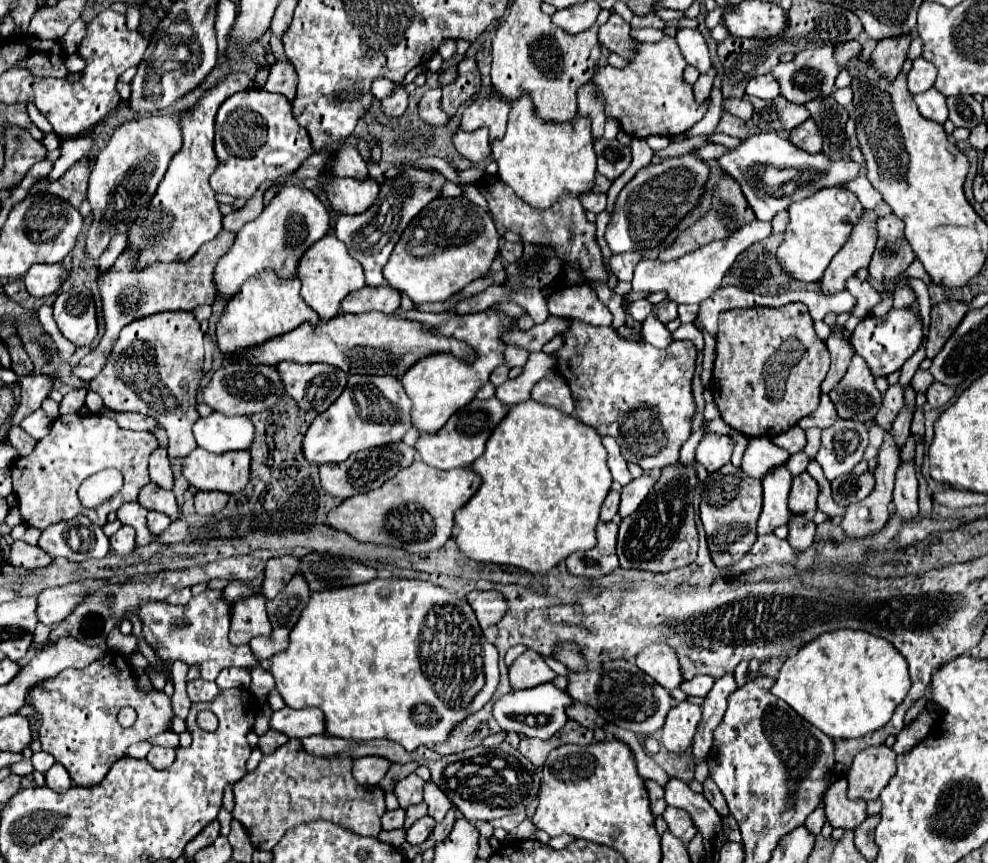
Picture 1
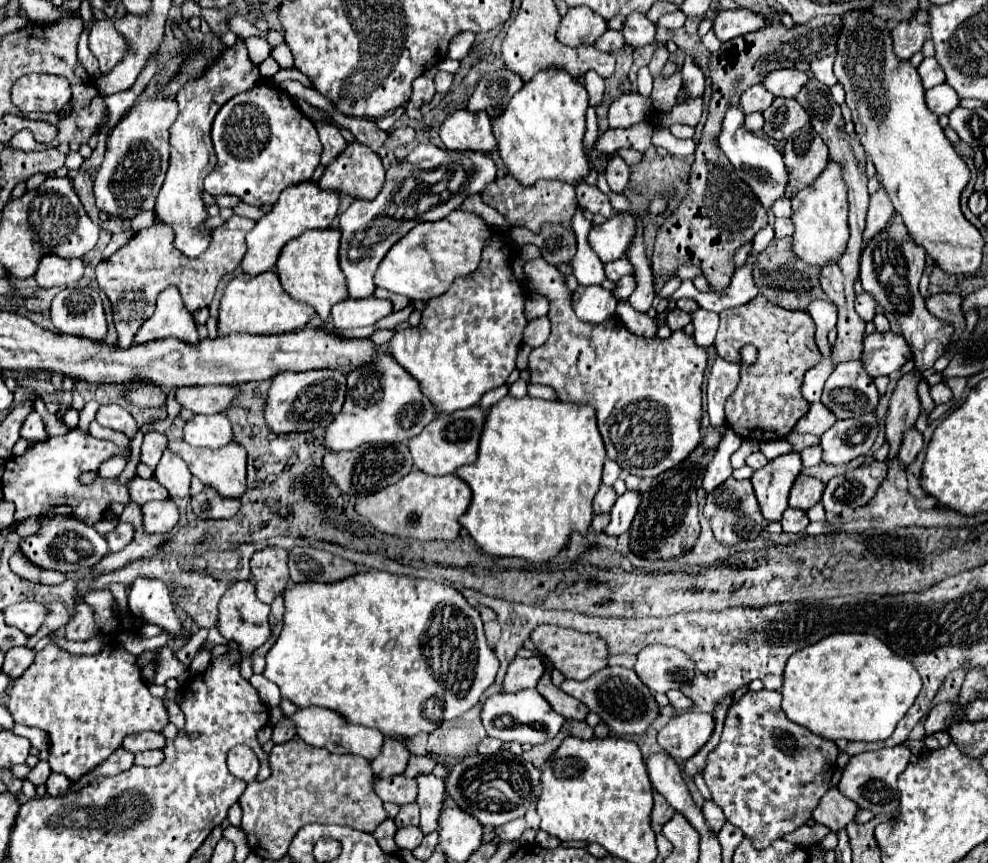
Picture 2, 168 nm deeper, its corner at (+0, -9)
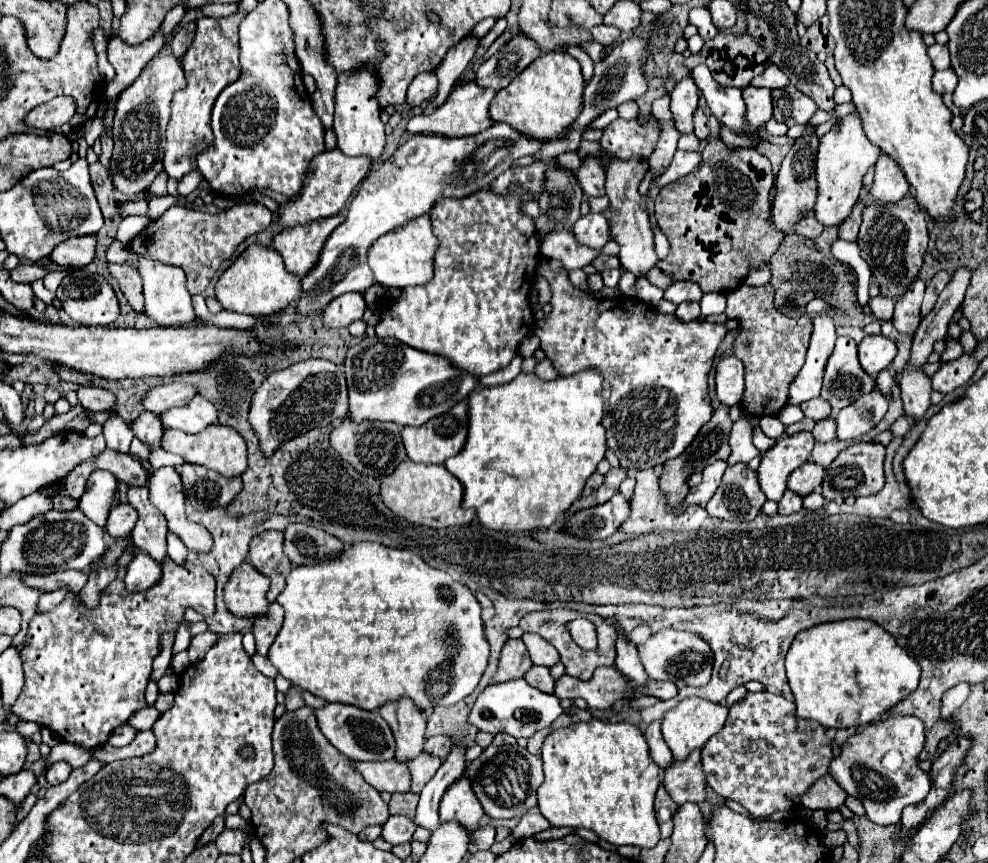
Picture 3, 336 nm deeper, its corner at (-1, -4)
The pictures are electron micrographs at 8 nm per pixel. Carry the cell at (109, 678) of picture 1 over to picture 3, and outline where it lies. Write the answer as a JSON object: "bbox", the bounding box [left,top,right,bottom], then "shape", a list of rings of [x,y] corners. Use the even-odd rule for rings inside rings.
{"bbox":[11,558,215,752],"shape":[[[167,558],[163,564],[163,580],[151,592],[129,592],[121,580],[115,580],[103,592],[95,612],[87,612],[79,604],[79,596],[67,596],[57,608],[37,614],[29,624],[27,646],[21,650],[25,686],[11,706],[11,714],[29,718],[61,734],[63,742],[77,744],[89,752],[103,746],[117,726],[127,724],[137,710],[149,706],[145,700],[145,684],[151,678],[153,658],[159,654],[159,638],[165,630],[175,632],[179,628],[187,606],[211,618],[215,612],[215,578],[203,566],[187,564],[181,568]]]}

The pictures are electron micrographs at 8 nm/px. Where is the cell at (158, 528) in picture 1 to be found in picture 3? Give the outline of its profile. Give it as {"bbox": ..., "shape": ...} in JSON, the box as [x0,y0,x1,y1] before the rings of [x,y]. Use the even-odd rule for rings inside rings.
{"bbox":[129,488,167,564],"shape":[[[129,488],[129,504],[137,510],[139,520],[131,532],[131,538],[139,550],[147,552],[155,562],[163,564],[167,558],[167,520],[165,516],[149,502],[147,488]]]}

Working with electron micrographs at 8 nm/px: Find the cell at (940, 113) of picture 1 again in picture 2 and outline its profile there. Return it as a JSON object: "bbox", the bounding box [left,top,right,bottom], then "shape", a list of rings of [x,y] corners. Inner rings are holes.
{"bbox":[926,83,958,115],"shape":[[[942,83],[926,91],[926,103],[928,109],[934,111],[936,115],[948,115],[952,113],[952,109],[958,107],[958,95],[948,83]]]}

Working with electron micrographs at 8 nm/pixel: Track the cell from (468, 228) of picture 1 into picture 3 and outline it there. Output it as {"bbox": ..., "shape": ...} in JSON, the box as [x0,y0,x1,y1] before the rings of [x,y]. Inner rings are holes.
{"bbox":[369,216,439,288],"shape":[[[419,216],[409,220],[407,224],[391,230],[387,236],[381,236],[369,252],[369,268],[375,274],[375,280],[387,288],[407,288],[407,286],[421,286],[433,278],[433,262],[435,252],[439,248],[439,240],[433,234],[431,218]]]}

